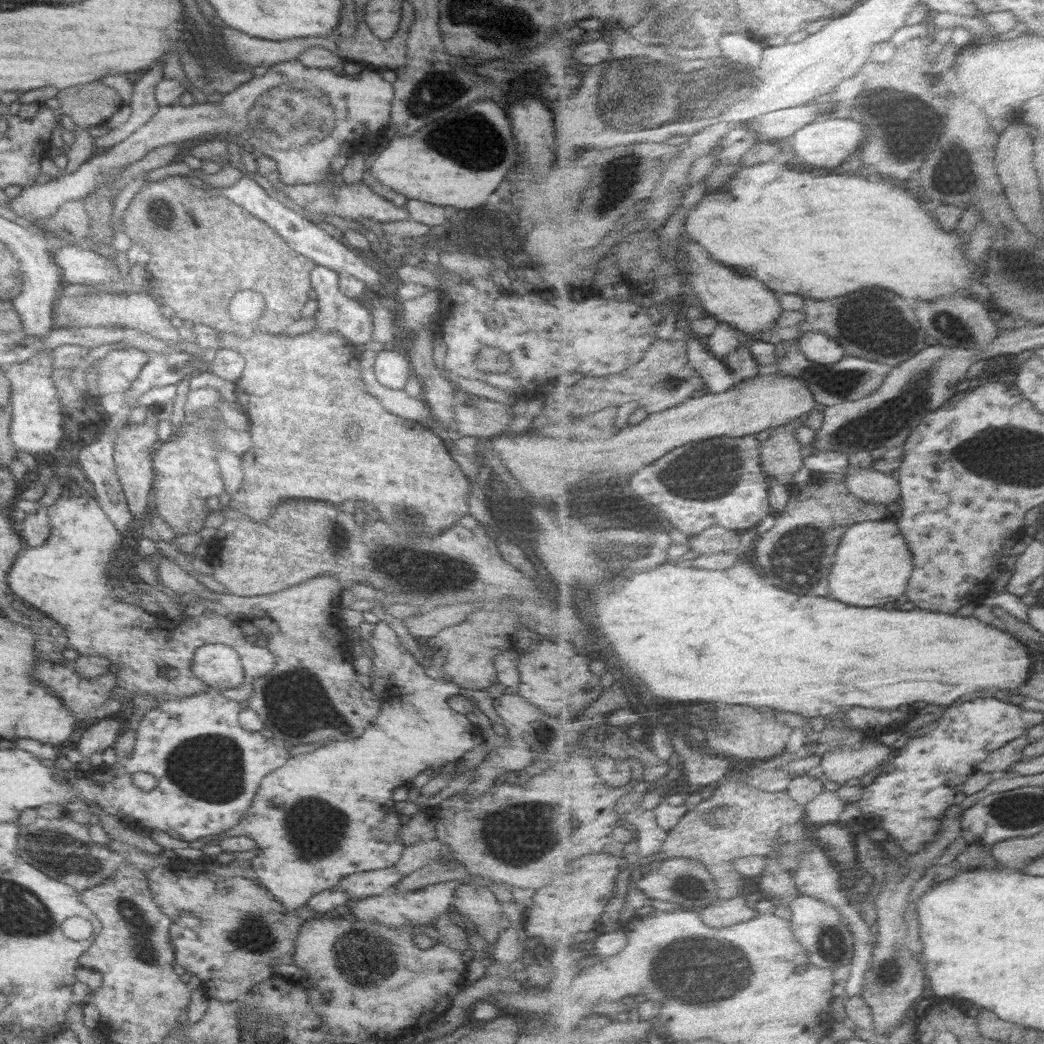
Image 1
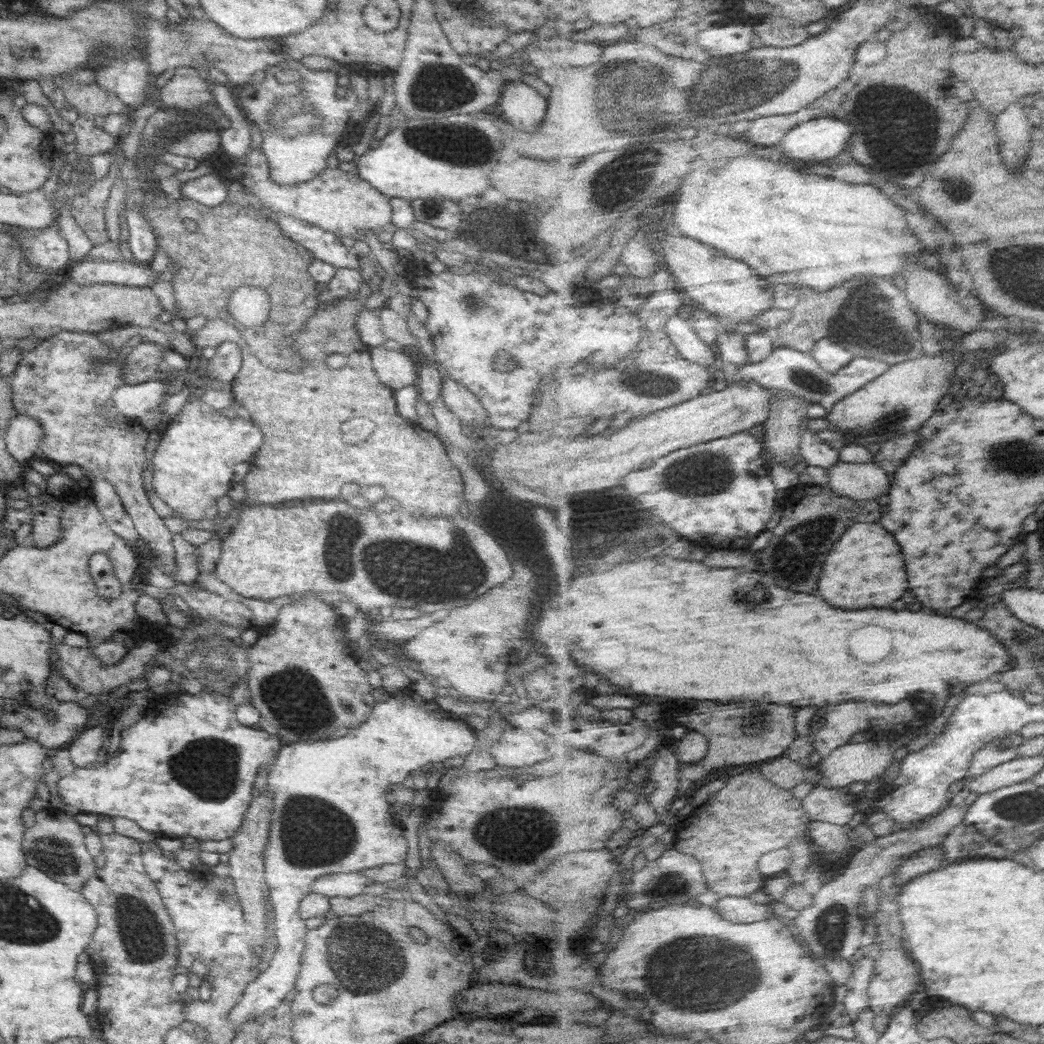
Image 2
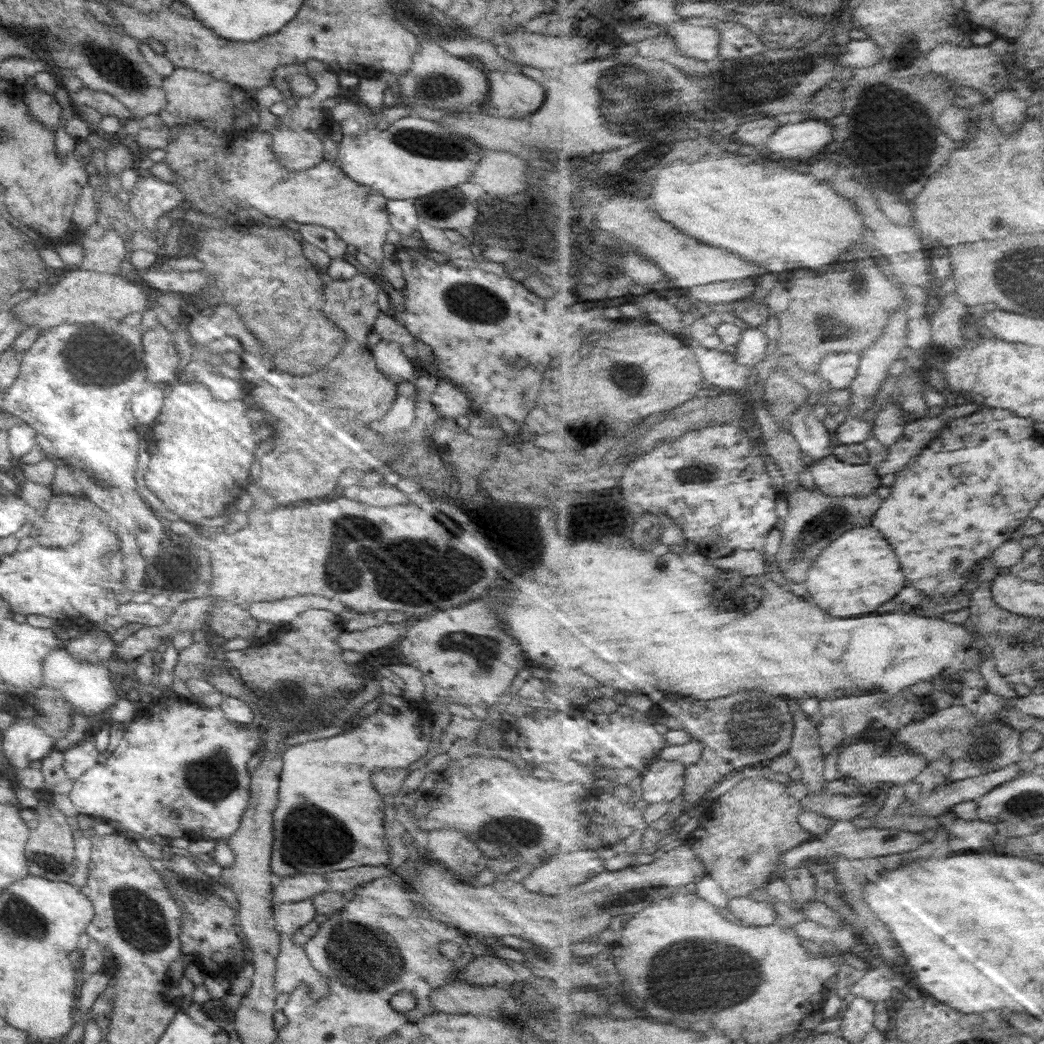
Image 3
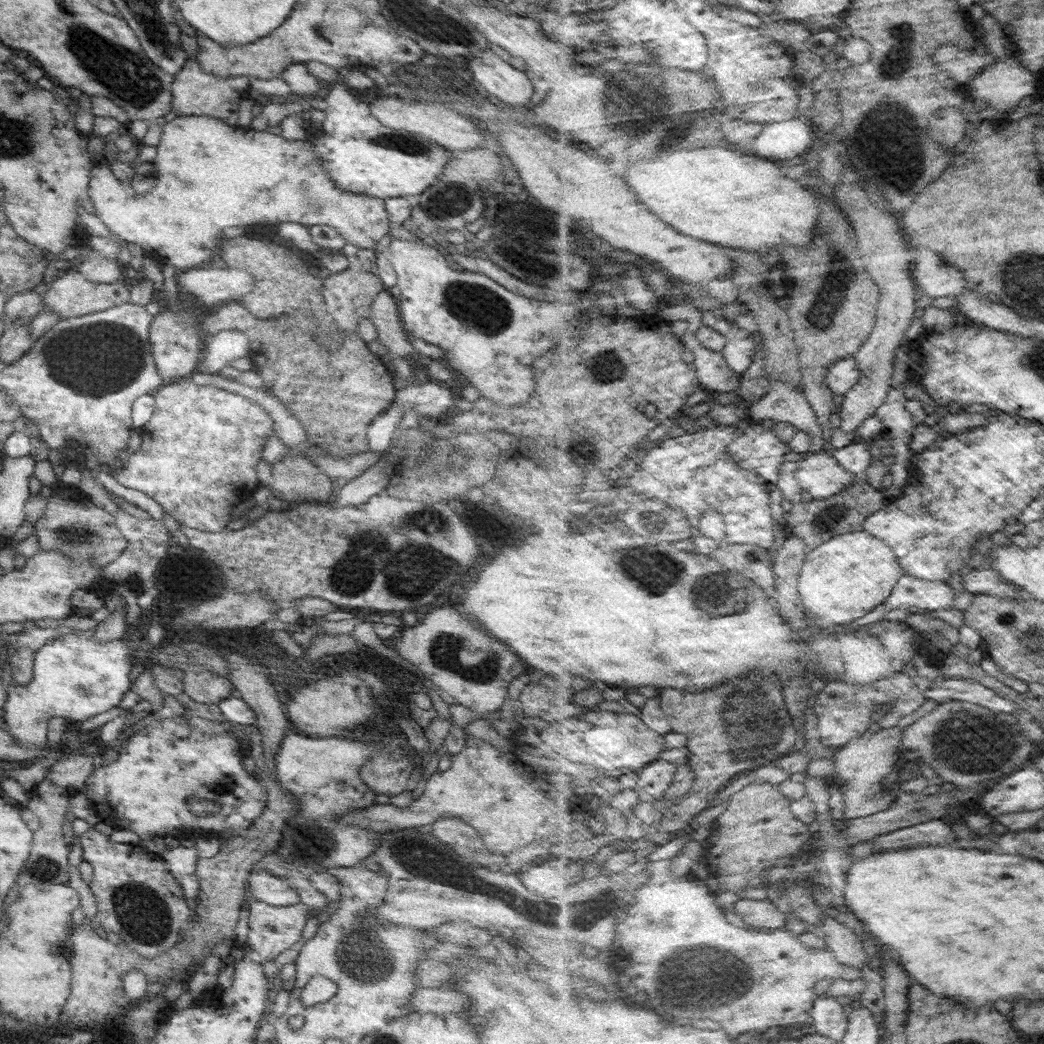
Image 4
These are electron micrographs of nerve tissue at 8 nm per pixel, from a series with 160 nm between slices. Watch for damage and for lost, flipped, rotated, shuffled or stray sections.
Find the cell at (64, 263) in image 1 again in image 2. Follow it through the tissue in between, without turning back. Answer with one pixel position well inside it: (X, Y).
(88, 272)

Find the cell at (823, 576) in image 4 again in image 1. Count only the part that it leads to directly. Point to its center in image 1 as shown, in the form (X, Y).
(875, 563)

